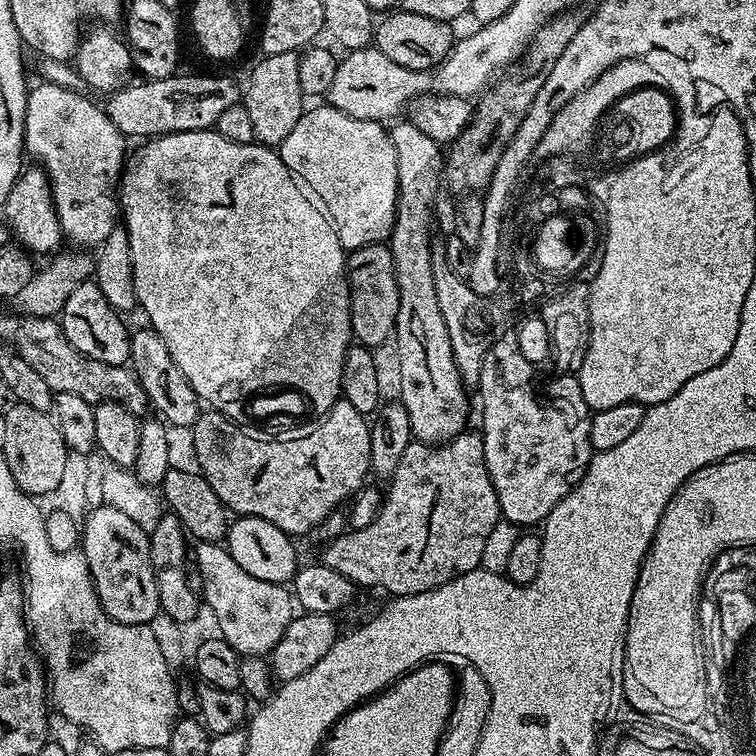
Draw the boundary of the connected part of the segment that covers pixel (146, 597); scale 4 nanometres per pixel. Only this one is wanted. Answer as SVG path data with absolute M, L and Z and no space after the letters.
M105 504L91 509L83 517L79 547L90 566L92 581L102 610L114 622L147 624L160 611L158 582L150 558L149 533L120 510Z

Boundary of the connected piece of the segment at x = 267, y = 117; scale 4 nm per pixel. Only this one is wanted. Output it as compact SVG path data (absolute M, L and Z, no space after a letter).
M300 52L261 55L260 61L248 72L248 85L245 83L242 88L242 102L252 119L256 140L265 146L279 146L306 111L302 82L298 82L300 57Z

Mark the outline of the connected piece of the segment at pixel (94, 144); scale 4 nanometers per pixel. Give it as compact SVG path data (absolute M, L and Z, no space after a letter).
M40 82L40 85L33 87L28 94L28 101L26 102L26 122L24 123L24 150L29 157L32 156L37 165L44 169L48 176L48 181L52 187L52 197L56 206L56 213L58 214L58 222L60 223L61 233L65 237L68 236L73 240L73 245L83 246L85 249L92 250L100 245L111 232L118 227L118 217L121 215L120 211L120 177L124 174L124 165L126 163L126 155L124 156L124 144L126 138L118 130L118 126L114 126L114 122L108 117L107 111L103 107L100 108L88 96L83 96L83 91L74 88L63 88L62 86L54 86L47 82Z

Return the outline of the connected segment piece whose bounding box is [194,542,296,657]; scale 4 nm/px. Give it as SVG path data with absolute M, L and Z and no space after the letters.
M199 543L194 550L194 568L195 564L202 582L203 601L216 611L219 619L221 639L241 657L269 655L296 615L291 591L283 584L263 582L242 570L221 543Z

